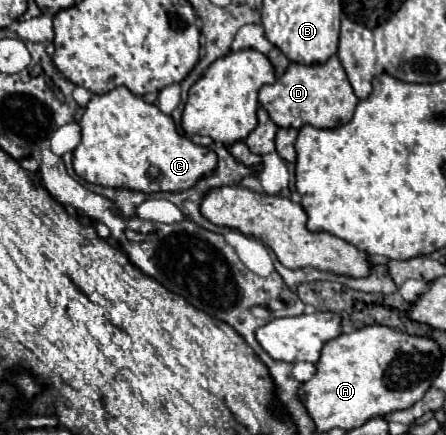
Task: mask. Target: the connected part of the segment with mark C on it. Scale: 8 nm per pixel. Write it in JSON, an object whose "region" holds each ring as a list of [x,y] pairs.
{"region":[[[118,86],[102,96],[92,96],[78,124],[82,128],[82,142],[74,150],[74,170],[80,178],[98,186],[128,188],[144,194],[182,192],[192,188],[202,176],[210,176],[214,166],[218,166],[218,156],[212,148],[194,144],[190,138],[178,134],[172,116],[162,114],[158,106],[134,96],[126,86]]]}

